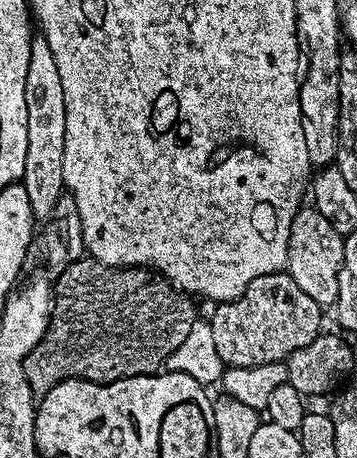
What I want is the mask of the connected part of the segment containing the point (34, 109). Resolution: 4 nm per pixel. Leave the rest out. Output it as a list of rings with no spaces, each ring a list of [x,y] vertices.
[[[44,37],[34,38],[31,45],[31,65],[27,65],[27,161],[20,182],[27,189],[34,220],[45,221],[53,215],[61,195],[66,194],[63,181],[63,141],[67,133],[67,108],[63,101],[63,81],[55,69],[51,45]]]

